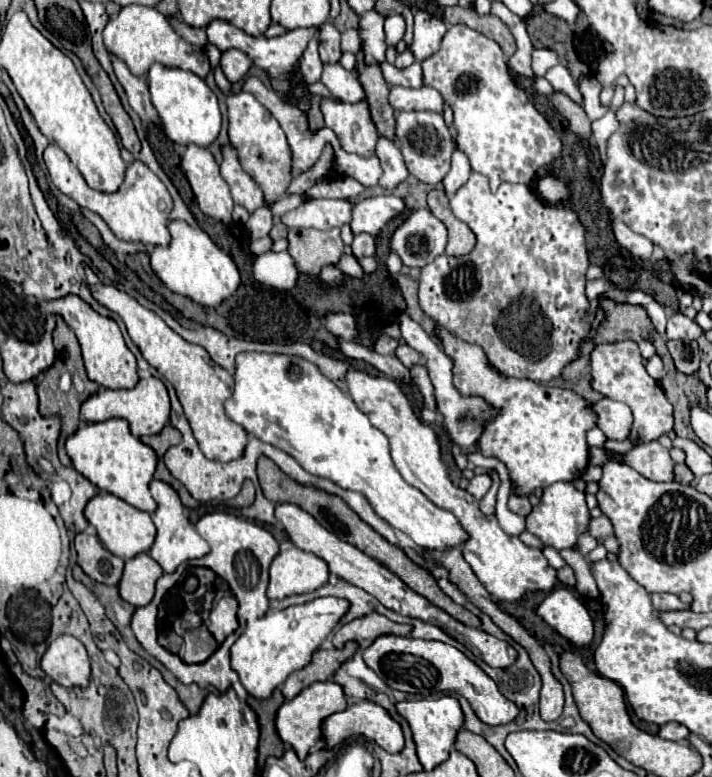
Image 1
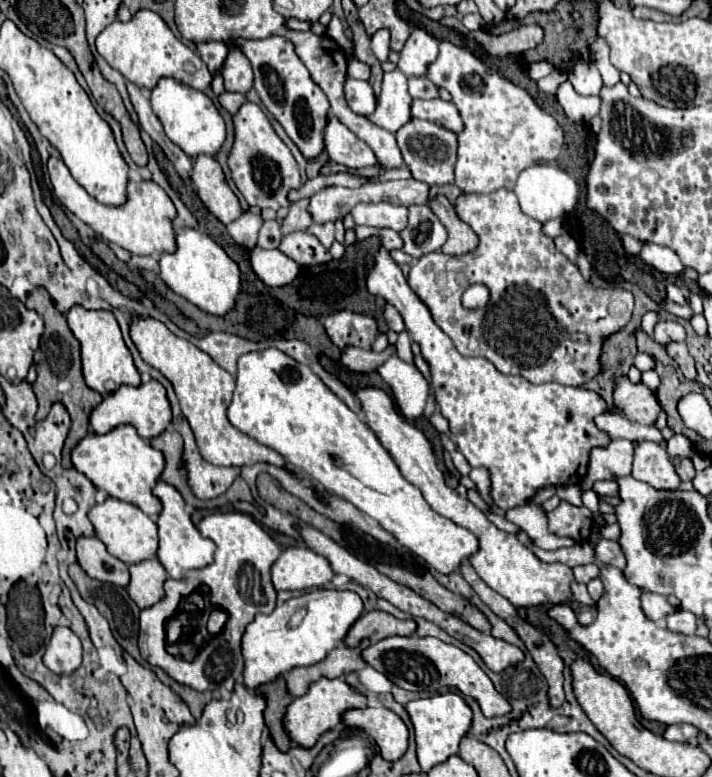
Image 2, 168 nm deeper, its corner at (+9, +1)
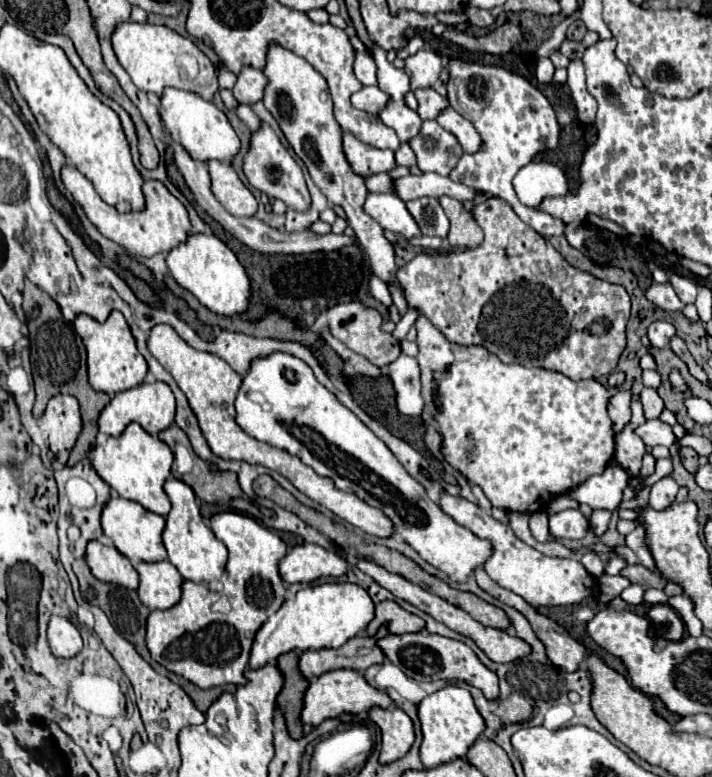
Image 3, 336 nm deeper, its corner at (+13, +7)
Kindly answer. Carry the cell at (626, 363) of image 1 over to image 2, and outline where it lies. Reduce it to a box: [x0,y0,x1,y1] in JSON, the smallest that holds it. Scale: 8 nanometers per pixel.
[614,377,660,425]

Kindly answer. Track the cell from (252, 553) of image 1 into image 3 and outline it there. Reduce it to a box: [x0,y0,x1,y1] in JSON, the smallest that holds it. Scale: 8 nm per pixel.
[146,511,288,689]

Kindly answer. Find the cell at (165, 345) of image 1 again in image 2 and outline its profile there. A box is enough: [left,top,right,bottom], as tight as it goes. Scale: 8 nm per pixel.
[130,317,290,471]

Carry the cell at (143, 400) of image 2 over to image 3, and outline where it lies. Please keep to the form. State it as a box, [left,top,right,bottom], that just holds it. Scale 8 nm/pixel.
[98,383,176,435]

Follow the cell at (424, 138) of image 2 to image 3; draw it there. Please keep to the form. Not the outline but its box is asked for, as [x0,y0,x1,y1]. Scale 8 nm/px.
[410,119,462,177]

